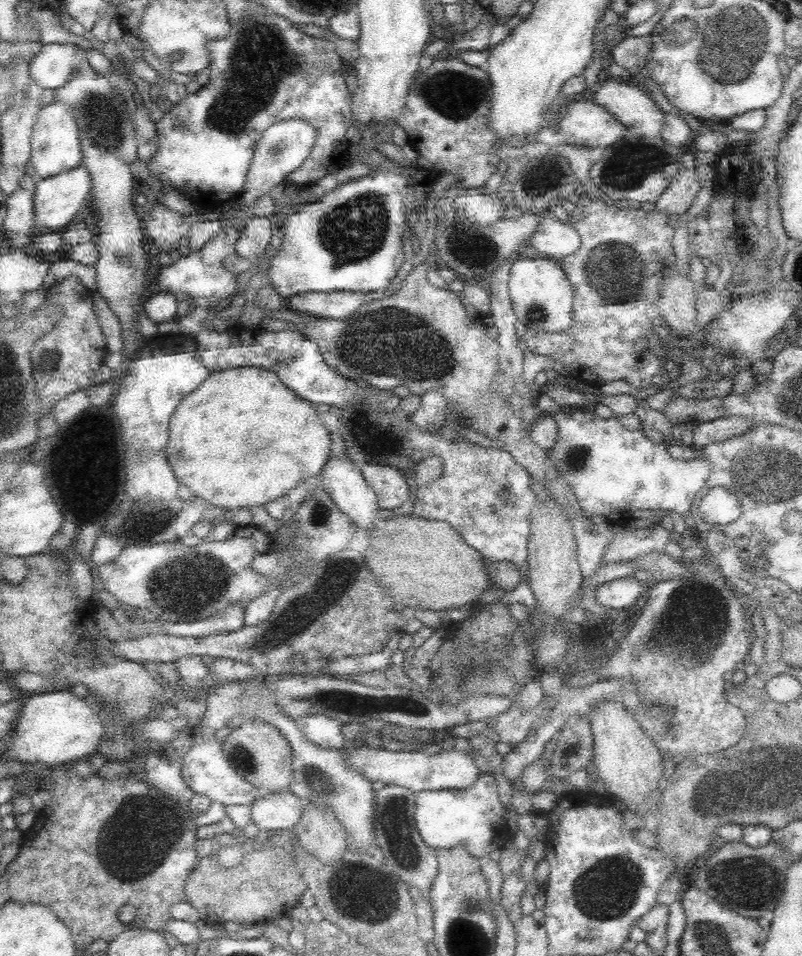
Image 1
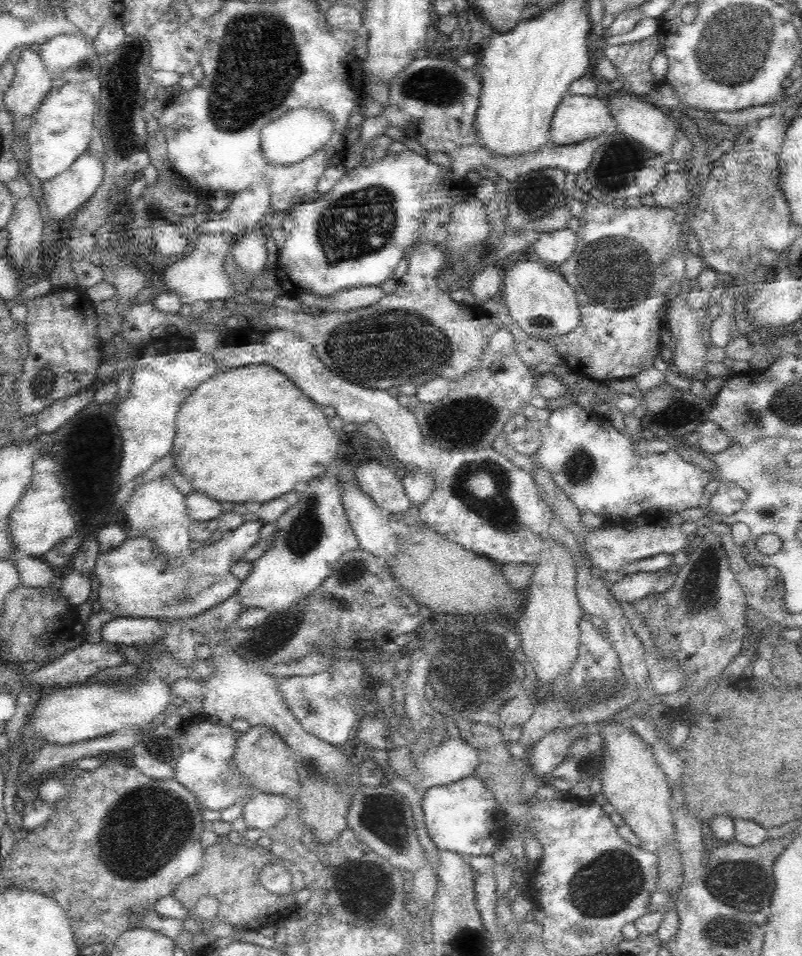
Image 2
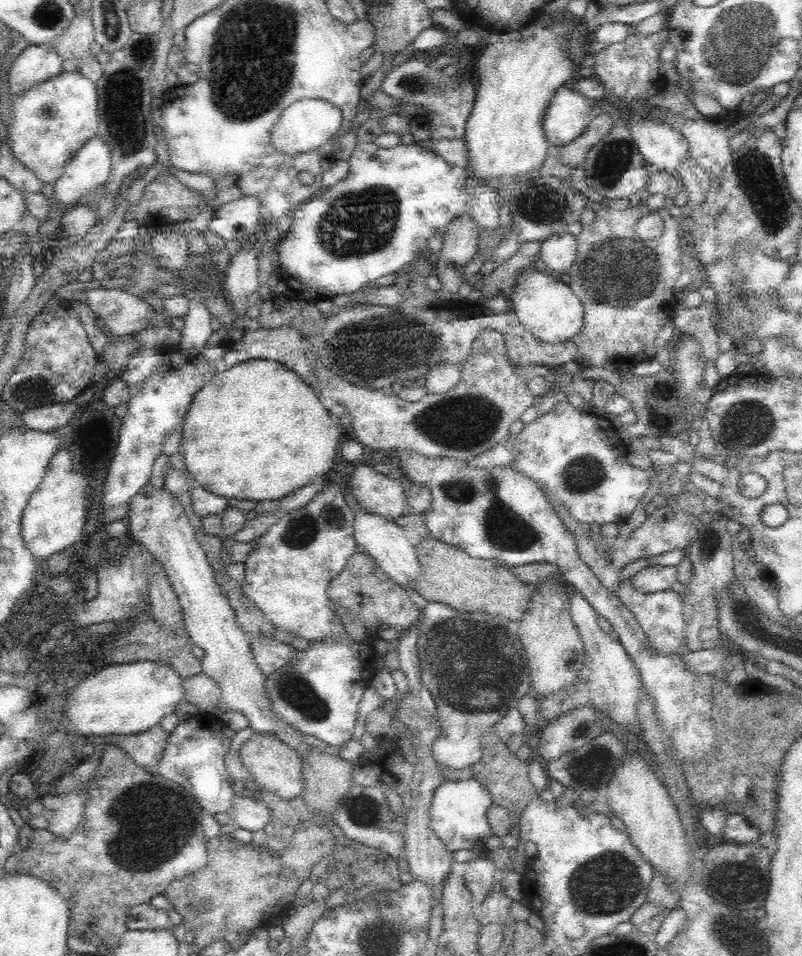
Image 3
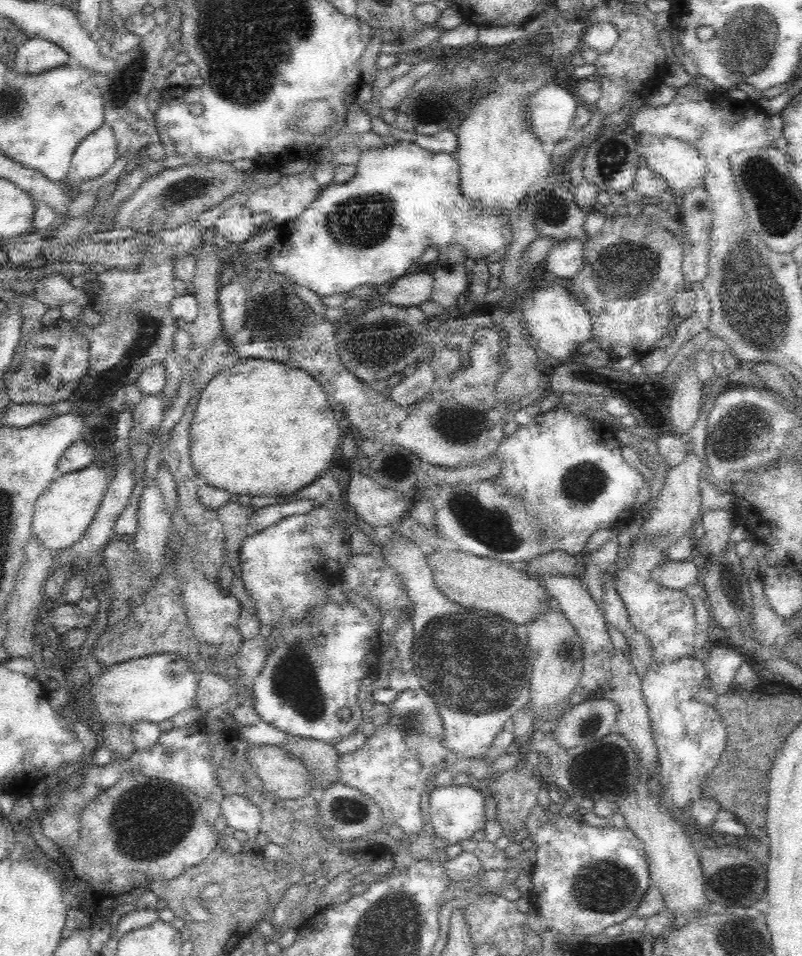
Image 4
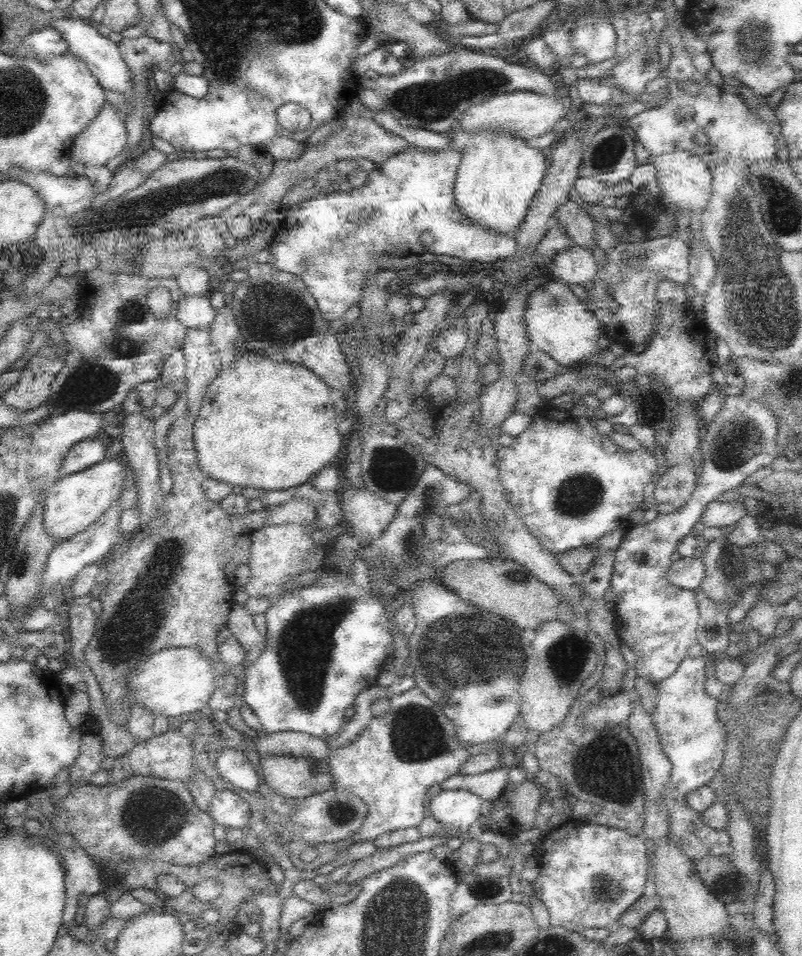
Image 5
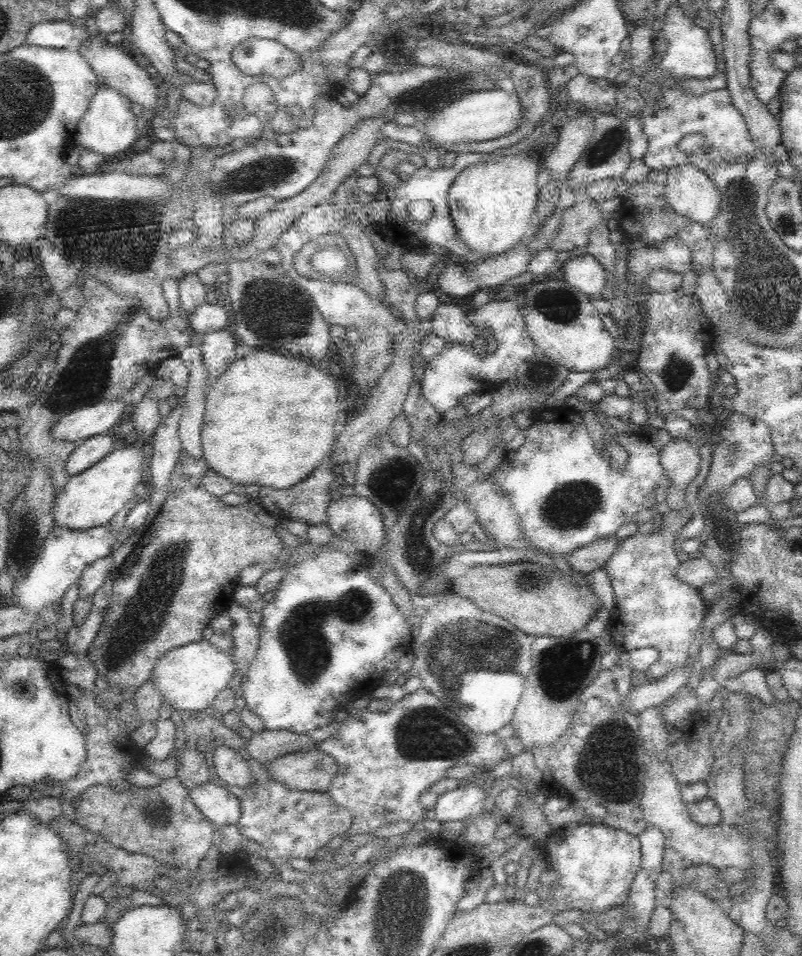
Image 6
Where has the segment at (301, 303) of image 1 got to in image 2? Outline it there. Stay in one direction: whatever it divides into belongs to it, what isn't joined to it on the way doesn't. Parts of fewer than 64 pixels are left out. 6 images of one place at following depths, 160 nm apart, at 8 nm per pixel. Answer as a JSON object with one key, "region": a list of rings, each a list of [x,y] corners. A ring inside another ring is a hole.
{"region":[[[359,286],[353,289],[338,290],[334,296],[316,296],[312,293],[300,292],[298,302],[313,306],[314,309],[324,311],[348,312],[372,306],[386,296],[382,287],[378,286]]]}

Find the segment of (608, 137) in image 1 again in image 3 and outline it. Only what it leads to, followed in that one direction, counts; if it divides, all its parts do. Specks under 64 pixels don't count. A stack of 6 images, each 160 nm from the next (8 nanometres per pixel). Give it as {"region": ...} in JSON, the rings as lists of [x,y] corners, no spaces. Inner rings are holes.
{"region":[[[570,85],[560,87],[550,99],[546,114],[544,114],[544,132],[547,142],[550,145],[564,146],[572,142],[579,134],[582,134],[582,131],[586,130],[588,124],[594,120],[594,117],[591,116],[594,102],[598,104],[598,101],[586,98],[580,91]]]}

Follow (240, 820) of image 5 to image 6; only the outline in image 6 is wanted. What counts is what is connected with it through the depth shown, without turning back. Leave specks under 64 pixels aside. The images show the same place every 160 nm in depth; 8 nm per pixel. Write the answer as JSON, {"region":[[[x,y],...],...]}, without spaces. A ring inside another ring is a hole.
{"region":[[[206,783],[189,789],[189,795],[198,810],[215,829],[236,825],[241,813],[241,798],[229,791],[223,783]]]}

